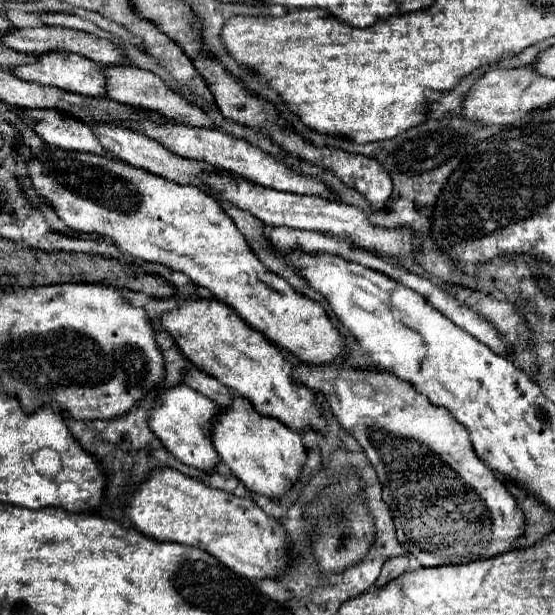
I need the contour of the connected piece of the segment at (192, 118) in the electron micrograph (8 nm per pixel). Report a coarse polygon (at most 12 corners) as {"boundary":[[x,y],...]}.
{"boundary":[[107,65],[107,97],[175,123],[213,127],[211,119],[157,75]]}

